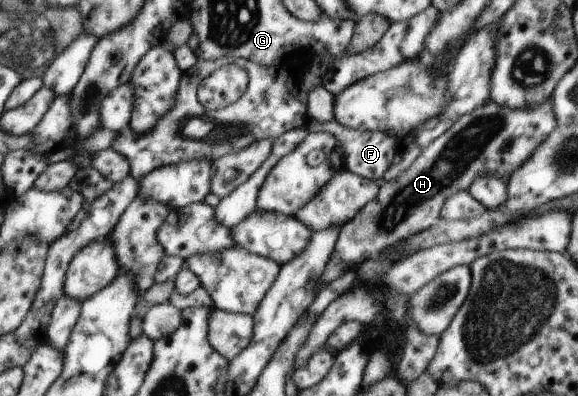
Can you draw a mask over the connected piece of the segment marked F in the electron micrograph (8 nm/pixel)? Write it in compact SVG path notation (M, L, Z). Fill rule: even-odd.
M306 117L304 122L310 132L328 132L331 133L343 147L346 154L346 167L348 171L353 174L359 175L364 179L376 180L383 177L386 170L391 166L393 157L396 155L398 141L395 137L388 134L371 131L358 131L355 129L343 128L338 122L332 121L327 124L318 123L316 120L312 120L310 117Z

